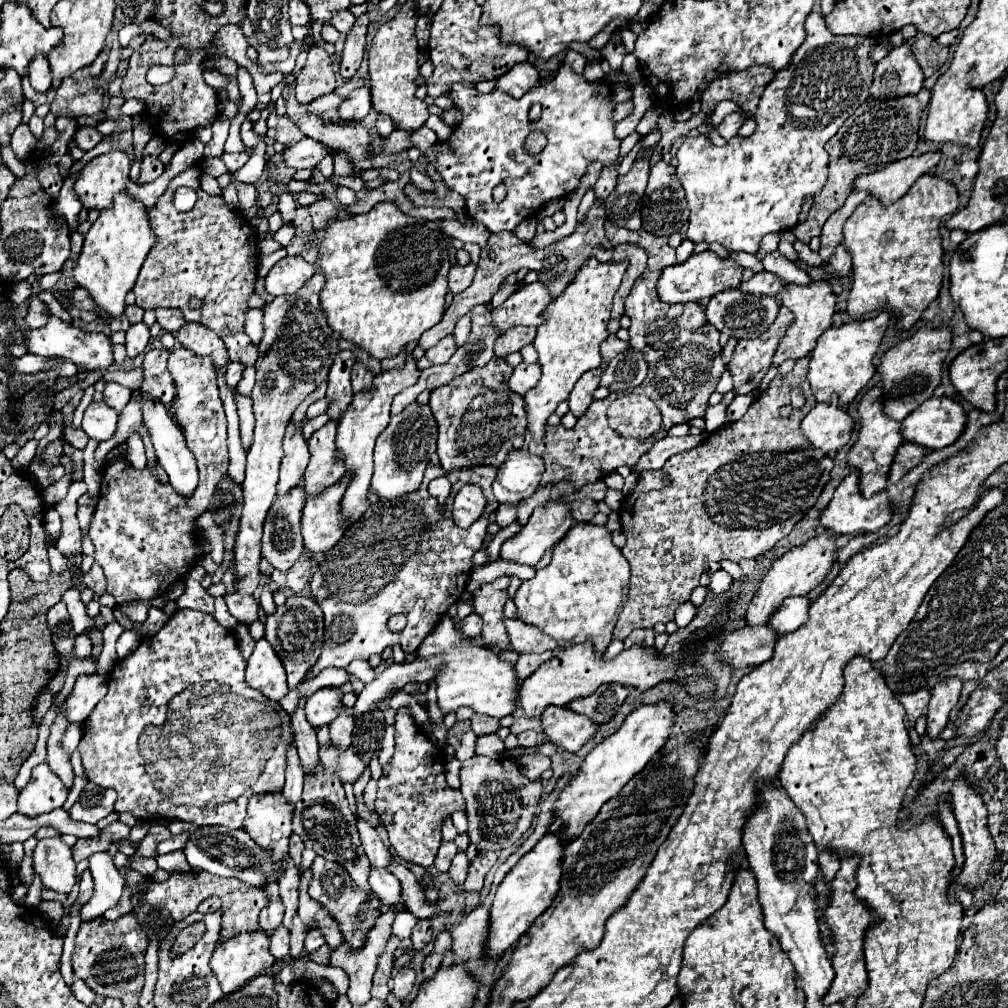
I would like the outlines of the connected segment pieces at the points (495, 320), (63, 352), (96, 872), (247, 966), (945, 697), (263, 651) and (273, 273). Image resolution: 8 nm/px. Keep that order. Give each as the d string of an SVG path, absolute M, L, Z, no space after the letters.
M540 282L520 286L502 306L492 310L492 326L502 334L516 326L542 324L540 314L550 304L548 288Z
M50 316L46 326L26 334L24 340L28 344L28 352L38 354L38 356L60 356L60 358L66 358L66 360L74 362L78 368L88 370L88 372L96 372L96 370L104 372L106 366L112 364L112 340L106 334L86 332L86 330L80 330L78 326L62 324L62 320L56 316Z
M96 854L90 860L90 872L94 878L94 894L86 902L86 906L80 912L82 920L92 920L102 916L108 908L118 906L120 896L124 892L124 878L114 866L110 854Z
M254 930L254 932L242 932L242 934L236 934L236 936L224 938L222 944L212 954L210 968L212 968L214 976L218 978L222 992L232 994L234 990L242 988L254 976L264 974L264 970L270 968L274 960L276 958L268 950L268 936L264 936L264 932L260 932L260 930Z
M946 678L940 680L934 690L932 690L932 698L928 704L928 714L926 714L926 734L930 736L930 740L940 738L942 730L948 724L950 718L950 710L956 706L958 698L960 698L960 680L956 678Z
M262 638L256 642L246 666L246 684L260 690L270 700L282 700L288 694L286 672L274 648Z
M286 256L266 276L266 292L270 296L284 296L298 292L306 280L314 276L314 266L300 256Z

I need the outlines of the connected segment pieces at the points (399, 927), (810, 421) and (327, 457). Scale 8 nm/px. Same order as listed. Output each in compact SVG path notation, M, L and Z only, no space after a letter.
M398 912L394 918L394 924L392 924L392 936L400 938L400 940L408 938L416 922L418 922L418 918L412 916L410 912Z
M836 396L828 402L818 402L800 422L800 432L810 440L814 450L824 454L842 448L852 430L852 418L838 406Z
M332 420L318 430L318 436L314 434L312 438L308 438L310 462L306 466L302 480L302 490L306 492L306 498L318 496L324 488L336 484L344 474L344 468L340 468L340 464L332 464L332 456L336 450L334 438L336 422Z

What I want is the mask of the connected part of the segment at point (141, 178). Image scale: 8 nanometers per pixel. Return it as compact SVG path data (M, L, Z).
M144 158L142 160L142 170L138 176L138 184L148 184L156 180L164 172L164 164L158 162L158 158Z

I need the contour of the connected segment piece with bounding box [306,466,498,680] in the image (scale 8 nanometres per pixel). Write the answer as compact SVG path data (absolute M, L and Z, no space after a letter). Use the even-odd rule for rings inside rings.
M428 466L422 486L416 492L412 492L412 496L402 496L400 500L396 500L396 504L388 504L386 500L380 500L378 504L370 506L366 510L366 514L344 532L344 536L338 540L338 544L332 550L328 550L324 556L320 556L320 564L310 578L310 592L312 592L312 598L316 600L316 604L324 612L324 644L322 644L320 658L306 674L306 680L312 680L328 666L348 668L348 664L356 658L368 660L372 654L380 654L386 646L400 644L406 654L412 654L420 646L420 640L424 640L424 636L428 636L428 632L432 632L432 628L436 628L436 622L440 622L448 614L448 608L460 600L460 596L466 588L470 568L472 568L472 556L476 550L482 548L482 542L486 536L488 512L492 510L490 506L498 508L498 504L492 496L494 478L496 478L496 468L490 468L490 466L472 468L472 470L464 470L464 472L450 472L450 474L444 472L440 466ZM438 476L450 478L452 492L458 492L462 486L466 486L470 482L478 482L476 478L480 478L482 492L488 498L488 508L470 528L458 528L454 524L452 496L446 502L446 514L438 516L438 512L436 512L438 500L434 496L424 494L424 492L428 492L426 490L428 482ZM396 612L404 612L408 618L408 624L400 634L392 634L386 628L388 616L392 616Z

